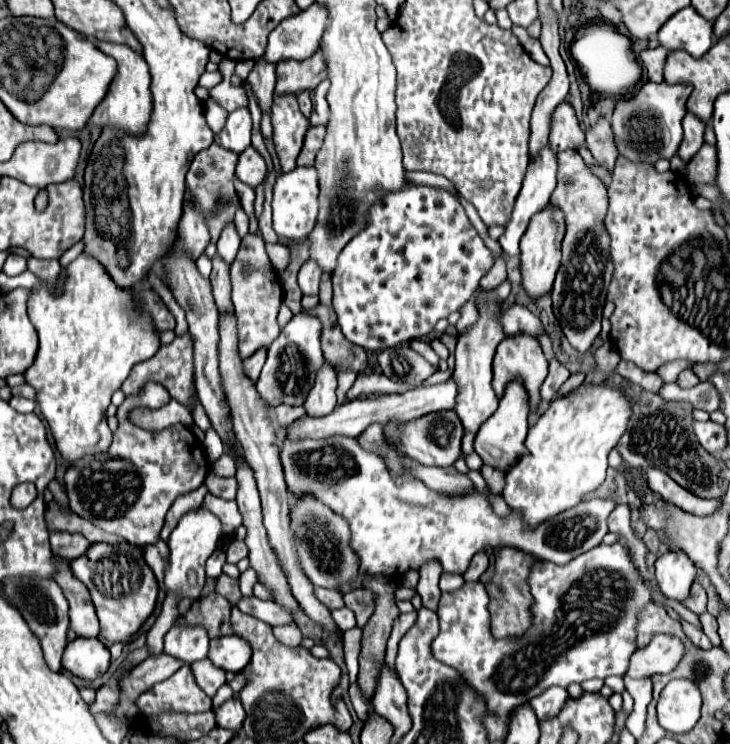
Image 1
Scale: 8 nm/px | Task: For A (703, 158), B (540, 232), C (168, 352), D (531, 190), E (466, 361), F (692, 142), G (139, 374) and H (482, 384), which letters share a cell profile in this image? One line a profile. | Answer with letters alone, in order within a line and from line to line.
A
B
C G
D
E H
F

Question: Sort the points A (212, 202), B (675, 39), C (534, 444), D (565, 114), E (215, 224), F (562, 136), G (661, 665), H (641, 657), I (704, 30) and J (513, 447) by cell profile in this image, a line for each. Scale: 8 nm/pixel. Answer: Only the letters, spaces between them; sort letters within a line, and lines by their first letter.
A E
B I
C
D F
G H
J

